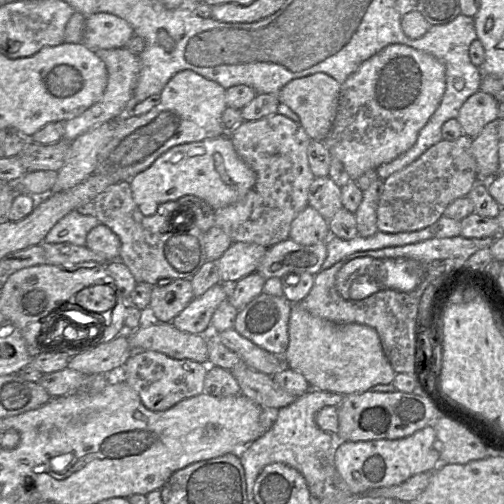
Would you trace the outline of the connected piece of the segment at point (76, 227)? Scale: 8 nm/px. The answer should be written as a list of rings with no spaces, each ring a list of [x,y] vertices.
[[[76,210],[71,211],[59,220],[44,238],[44,243],[70,243],[86,246],[88,233],[100,222],[95,215],[81,215]]]

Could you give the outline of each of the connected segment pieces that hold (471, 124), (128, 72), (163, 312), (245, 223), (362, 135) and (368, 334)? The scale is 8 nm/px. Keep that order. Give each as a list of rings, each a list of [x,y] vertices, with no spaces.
[[[478,91],[462,105],[457,120],[463,133],[475,138],[488,123],[498,118],[498,110],[499,102],[493,96]]]
[[[126,48],[99,49],[96,55],[104,62],[108,72],[108,82],[101,99],[80,114],[65,122],[63,139],[72,142],[81,134],[107,122],[118,120],[127,113],[127,107],[132,98],[138,75],[141,69],[138,54]]]
[[[161,279],[153,286],[148,319],[160,323],[171,323],[194,299],[191,280]]]
[[[277,113],[267,115],[266,117],[254,121],[242,121],[231,132],[226,132],[226,133],[229,133],[234,149],[236,153],[239,155],[239,157],[245,163],[247,163],[256,173],[256,182],[254,186],[241,200],[231,205],[215,210],[214,225],[221,228],[232,239],[233,243],[234,242],[253,243],[264,246],[266,248],[270,248],[275,244],[290,238],[291,223],[297,217],[297,215],[308,206],[308,192],[310,185],[315,178],[310,169],[307,156],[307,150],[311,139],[309,138],[309,136],[307,135],[306,131],[304,130],[304,128],[300,123],[297,123],[291,120],[290,118]]]
[[[390,44],[365,60],[340,85],[332,128],[324,139],[331,157],[340,160],[356,180],[366,171],[408,151],[438,108],[446,88],[446,69],[431,54],[403,44]]]
[[[293,304],[289,319],[289,346],[284,353],[289,368],[302,374],[311,388],[348,396],[370,391],[378,384],[393,382],[396,372],[384,354],[377,331],[357,323],[335,324],[311,315],[299,304]]]

